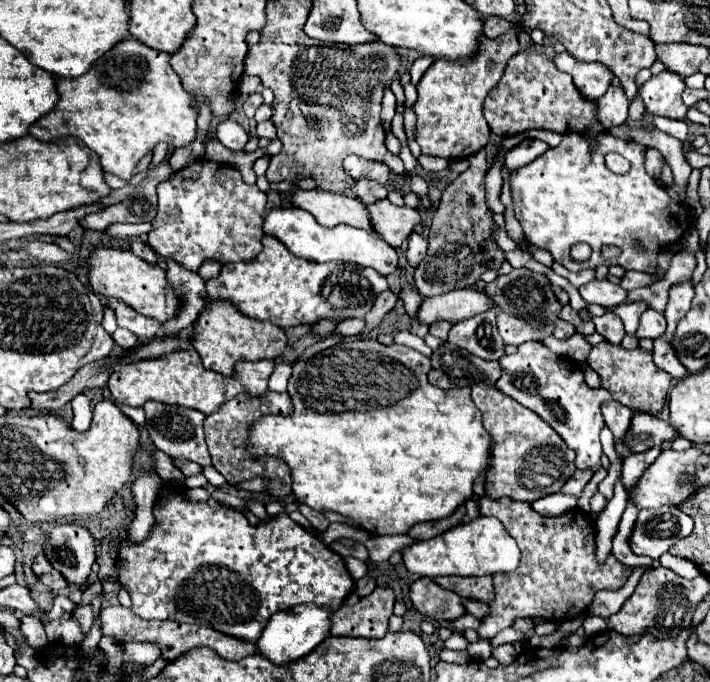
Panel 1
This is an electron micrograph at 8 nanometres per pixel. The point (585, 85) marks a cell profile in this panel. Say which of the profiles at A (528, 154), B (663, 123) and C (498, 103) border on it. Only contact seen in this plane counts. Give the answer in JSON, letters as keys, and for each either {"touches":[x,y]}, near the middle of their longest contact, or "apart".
{"A":"apart","B":"apart","C":{"touches":[572,81]}}

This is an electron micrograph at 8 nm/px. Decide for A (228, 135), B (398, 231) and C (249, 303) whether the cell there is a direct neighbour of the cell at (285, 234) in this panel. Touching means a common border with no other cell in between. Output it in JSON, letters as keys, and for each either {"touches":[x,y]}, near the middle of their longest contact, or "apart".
{"A":"apart","B":{"touches":[385,241]},"C":{"touches":[323,262]}}

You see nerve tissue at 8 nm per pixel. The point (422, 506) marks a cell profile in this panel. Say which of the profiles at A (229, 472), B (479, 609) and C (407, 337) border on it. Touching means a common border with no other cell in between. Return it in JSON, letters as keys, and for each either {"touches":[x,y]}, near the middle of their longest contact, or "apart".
{"A":{"touches":[268,455]},"B":"apart","C":{"touches":[412,348]}}

